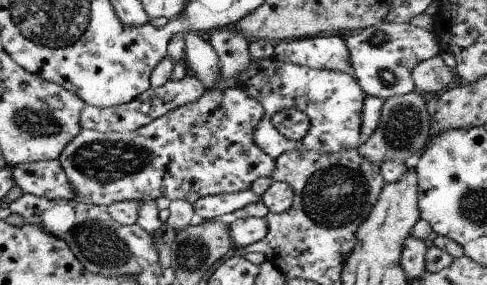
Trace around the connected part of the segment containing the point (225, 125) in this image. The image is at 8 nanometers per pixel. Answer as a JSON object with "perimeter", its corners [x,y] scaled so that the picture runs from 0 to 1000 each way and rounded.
{"perimeter":[[[489,305],[421,316],[411,340],[363,375],[269,463],[218,463],[168,449],[123,533],[117,561],[150,684],[164,705],[222,726],[255,702],[314,705],[324,691],[378,702],[396,719],[415,688],[472,681],[513,663],[526,625],[556,621],[561,558],[520,491],[524,446],[542,404],[536,361]]]}

